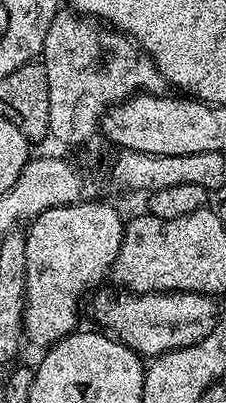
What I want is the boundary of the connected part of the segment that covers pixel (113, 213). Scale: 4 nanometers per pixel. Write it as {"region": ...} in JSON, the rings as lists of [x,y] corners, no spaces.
{"region":[[[82,200],[74,204],[74,206],[60,206],[59,208],[51,208],[47,212],[40,214],[38,218],[34,218],[32,222],[28,223],[27,229],[24,231],[26,238],[26,294],[25,294],[25,315],[22,317],[22,324],[24,326],[24,337],[30,342],[33,341],[35,345],[40,348],[48,348],[54,342],[58,342],[61,338],[74,333],[78,329],[77,323],[77,309],[81,306],[81,297],[85,293],[90,293],[89,285],[92,282],[97,282],[101,277],[108,275],[115,262],[115,256],[119,256],[119,248],[123,244],[123,236],[125,235],[126,219],[121,218],[121,214],[113,206],[108,206],[105,202],[93,202],[97,200]]]}

